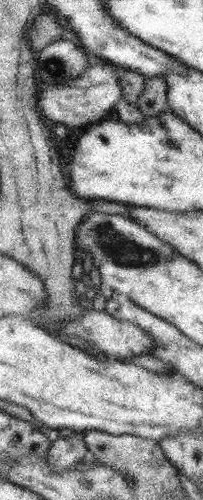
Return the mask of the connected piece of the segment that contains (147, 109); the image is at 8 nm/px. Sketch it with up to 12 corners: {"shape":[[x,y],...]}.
{"shape":[[166,76],[147,78],[136,107],[144,118],[171,111]]}

